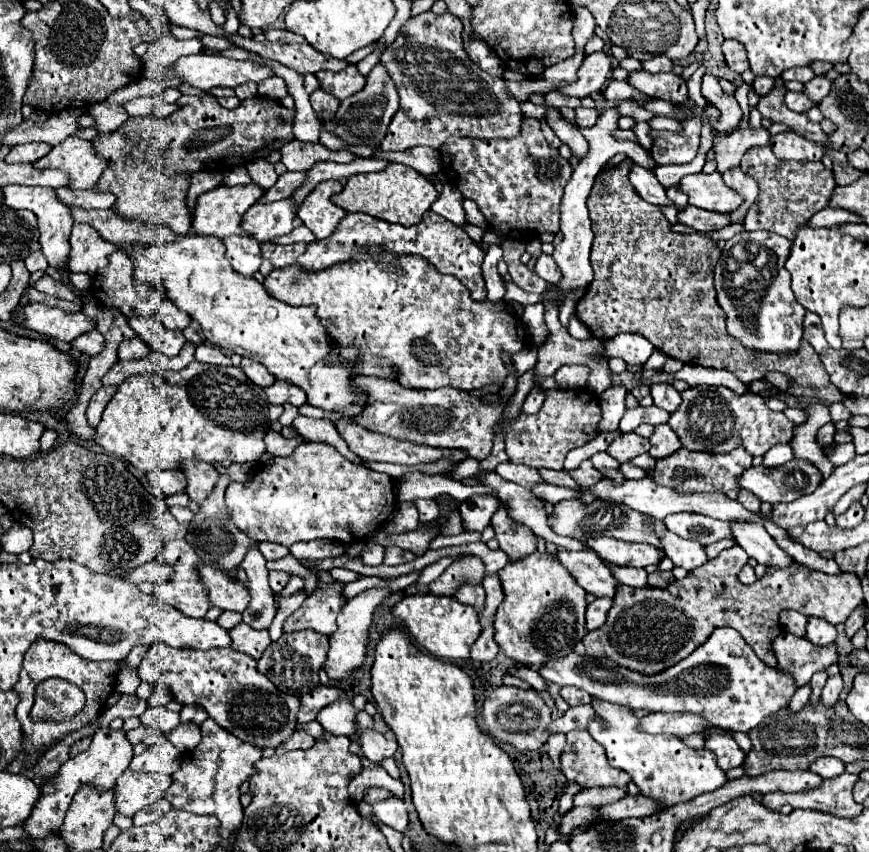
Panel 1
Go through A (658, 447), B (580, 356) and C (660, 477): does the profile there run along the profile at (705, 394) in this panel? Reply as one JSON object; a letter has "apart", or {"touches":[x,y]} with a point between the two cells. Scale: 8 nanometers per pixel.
{"A":{"touches":[675,434]},"B":"apart","C":{"touches":[719,453]}}

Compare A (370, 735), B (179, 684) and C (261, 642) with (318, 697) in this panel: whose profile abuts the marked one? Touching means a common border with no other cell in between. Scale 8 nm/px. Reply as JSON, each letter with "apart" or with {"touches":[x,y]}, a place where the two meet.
{"A":"apart","B":{"touches":[298,710]},"C":"apart"}

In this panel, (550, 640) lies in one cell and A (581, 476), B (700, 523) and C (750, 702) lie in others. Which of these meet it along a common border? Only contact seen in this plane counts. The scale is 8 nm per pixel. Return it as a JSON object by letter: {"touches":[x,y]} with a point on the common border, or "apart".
{"A":"apart","B":"apart","C":{"touches":[555,658]}}

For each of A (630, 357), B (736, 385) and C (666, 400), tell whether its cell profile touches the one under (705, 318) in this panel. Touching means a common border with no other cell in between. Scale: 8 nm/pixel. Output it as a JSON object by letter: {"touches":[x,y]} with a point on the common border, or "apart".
{"A":{"touches":[635,334]},"B":{"touches":[719,368]},"C":"apart"}

